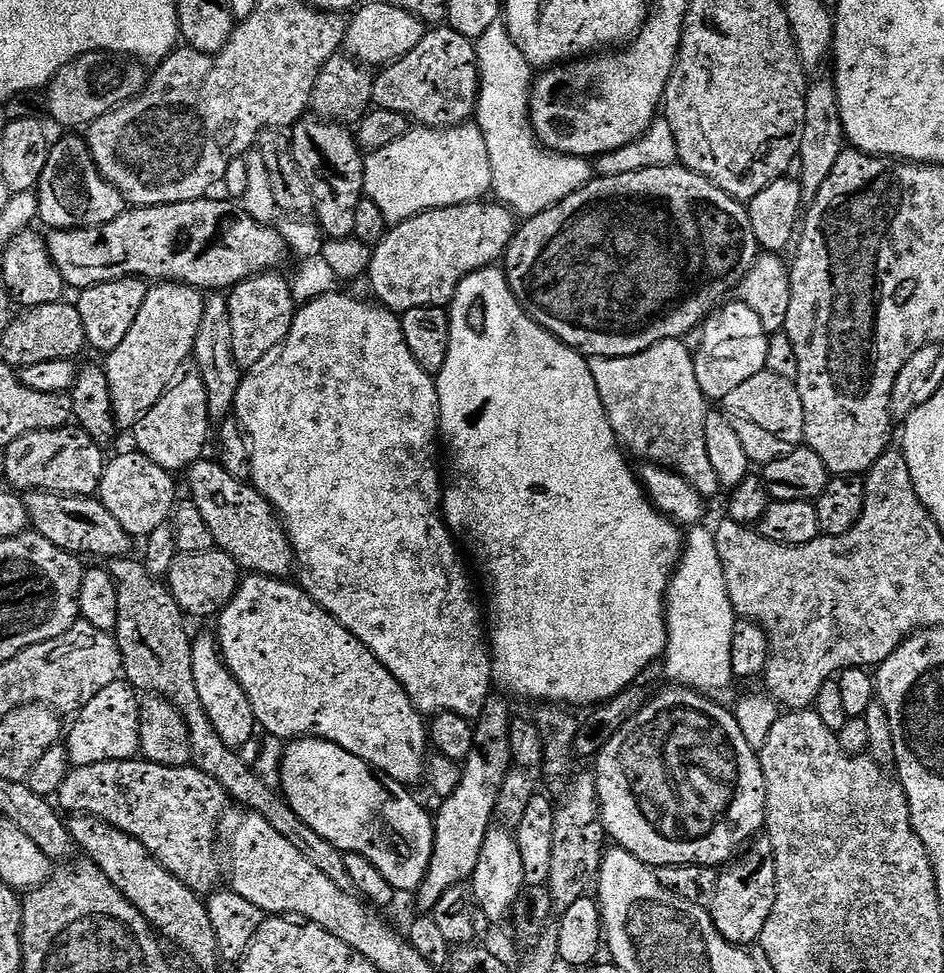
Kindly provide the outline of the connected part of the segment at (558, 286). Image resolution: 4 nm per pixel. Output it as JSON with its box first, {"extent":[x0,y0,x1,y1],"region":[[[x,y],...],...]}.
{"extent":[502,166,758,358],"region":[[[683,166],[647,168],[630,174],[593,178],[588,181],[587,186],[579,188],[554,207],[547,208],[537,216],[527,217],[517,227],[515,236],[522,234],[528,234],[528,250],[522,248],[514,252],[514,248],[508,248],[502,257],[502,267],[509,284],[512,285],[514,298],[531,320],[541,324],[546,331],[556,333],[563,344],[570,344],[573,348],[582,350],[583,355],[588,358],[633,356],[642,350],[650,350],[650,346],[663,340],[678,340],[687,337],[687,332],[692,332],[695,328],[697,331],[740,287],[742,278],[751,270],[758,255],[758,245],[748,221],[747,207],[741,201],[726,195],[721,188],[714,187],[697,172],[690,172]]]}

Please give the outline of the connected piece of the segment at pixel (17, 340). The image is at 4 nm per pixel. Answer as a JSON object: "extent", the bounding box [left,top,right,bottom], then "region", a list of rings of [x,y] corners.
{"extent":[2,302,86,366],"region":[[[61,302],[58,304],[44,304],[40,308],[25,311],[24,316],[17,315],[9,323],[2,334],[4,348],[8,351],[7,359],[16,366],[27,366],[36,363],[46,363],[54,359],[70,360],[79,357],[79,352],[86,348],[86,335],[82,324],[82,314],[75,303]]]}

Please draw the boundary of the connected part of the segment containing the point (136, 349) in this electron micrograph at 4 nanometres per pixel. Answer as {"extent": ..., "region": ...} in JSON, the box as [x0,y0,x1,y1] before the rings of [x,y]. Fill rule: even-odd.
{"extent":[106,282,206,429],"region":[[[156,282],[149,287],[146,294],[146,302],[142,302],[142,310],[138,310],[138,318],[134,318],[134,326],[130,326],[130,334],[126,334],[126,338],[122,342],[122,346],[118,346],[112,352],[107,353],[106,360],[108,360],[108,372],[106,368],[106,379],[109,386],[112,388],[112,404],[116,407],[116,422],[121,429],[131,429],[133,426],[139,424],[141,416],[145,412],[149,412],[159,402],[169,388],[176,383],[178,377],[181,375],[184,363],[189,362],[190,357],[195,350],[195,340],[198,338],[199,327],[202,326],[202,318],[204,317],[204,306],[206,303],[206,296],[199,288],[191,288],[189,284],[178,284],[175,282]]]}

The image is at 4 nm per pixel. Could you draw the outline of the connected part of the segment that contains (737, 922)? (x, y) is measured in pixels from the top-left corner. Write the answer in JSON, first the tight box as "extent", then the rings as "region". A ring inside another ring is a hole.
{"extent":[710,860,776,946],"region":[[[744,860],[740,868],[728,866],[719,873],[720,884],[710,911],[719,935],[733,946],[755,945],[776,905],[776,881],[764,860]],[[768,868],[768,872],[766,871]]]}

